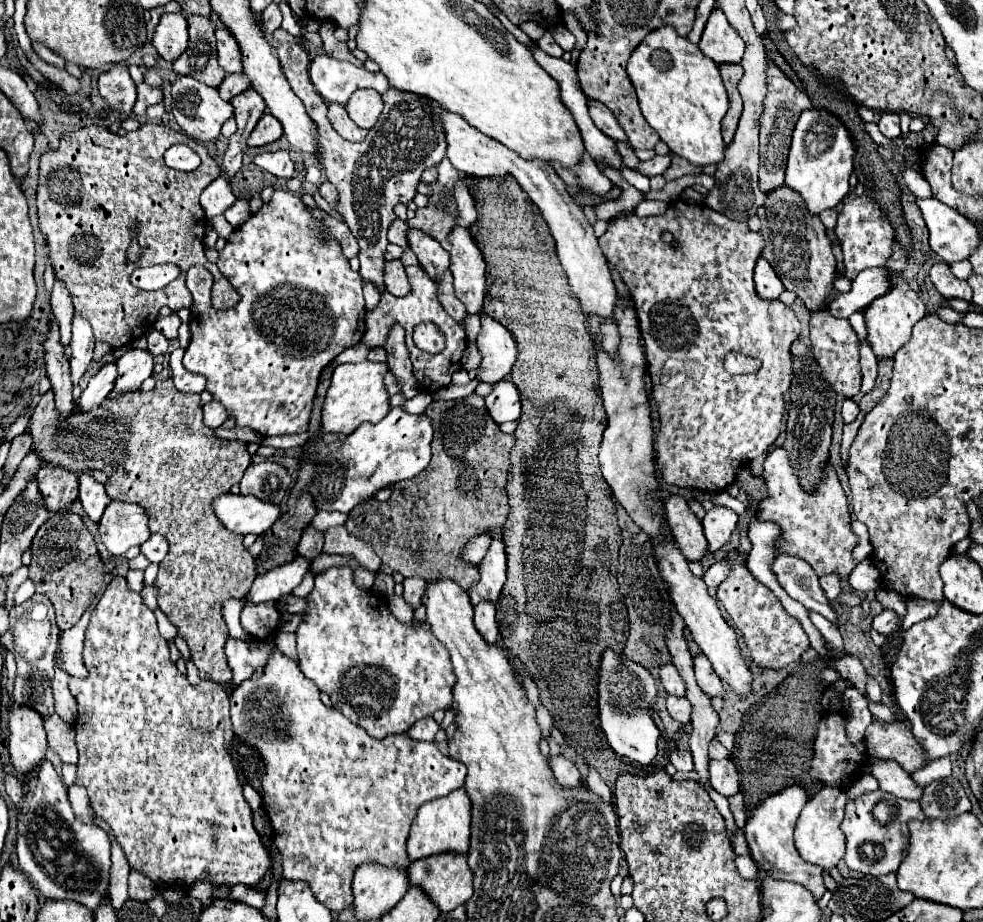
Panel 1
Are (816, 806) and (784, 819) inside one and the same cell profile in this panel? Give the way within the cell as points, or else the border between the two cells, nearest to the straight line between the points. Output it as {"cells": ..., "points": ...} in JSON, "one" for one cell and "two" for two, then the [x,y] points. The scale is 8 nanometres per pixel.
{"cells":"two","points":[[809,797],[795,825],[795,847],[807,863],[816,865],[824,870]]}

